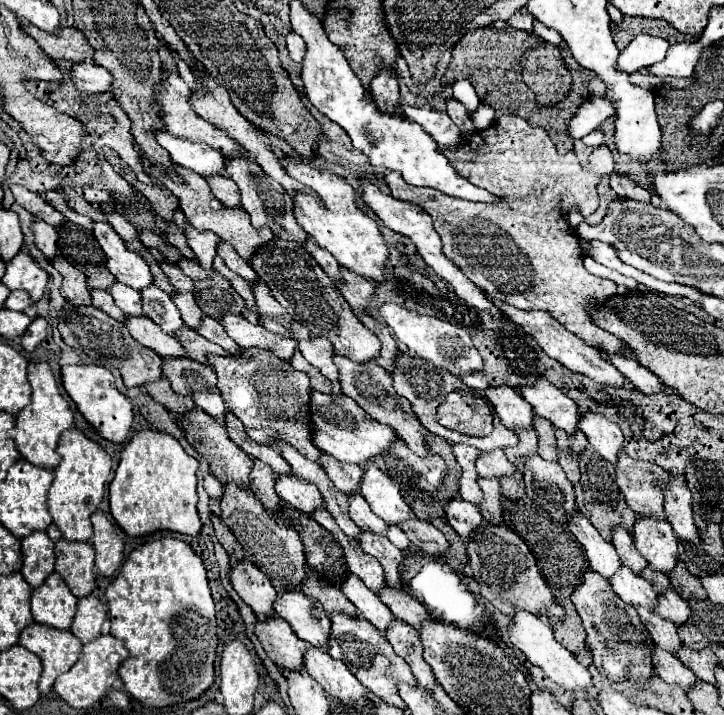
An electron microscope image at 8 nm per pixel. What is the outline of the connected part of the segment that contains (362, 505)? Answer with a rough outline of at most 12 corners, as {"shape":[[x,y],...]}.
{"shape":[[356,492],[348,494],[348,512],[362,530],[386,536],[388,524]]}

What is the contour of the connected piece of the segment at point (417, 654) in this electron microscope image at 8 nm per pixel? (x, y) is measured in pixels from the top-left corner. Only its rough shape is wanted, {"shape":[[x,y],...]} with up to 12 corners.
{"shape":[[402,620],[386,628],[386,640],[408,662],[418,684],[436,678],[422,658],[418,630]]}

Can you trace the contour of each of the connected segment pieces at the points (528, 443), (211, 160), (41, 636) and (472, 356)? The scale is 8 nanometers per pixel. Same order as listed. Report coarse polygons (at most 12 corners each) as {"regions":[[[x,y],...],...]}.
{"regions":[[[516,428],[522,456],[536,452],[536,430]],[[166,130],[156,140],[174,164],[200,176],[224,174],[224,156]],[[34,622],[20,646],[42,660],[40,692],[80,658],[82,642],[72,632]],[[398,304],[378,314],[410,354],[454,376],[482,370],[464,328]]]}

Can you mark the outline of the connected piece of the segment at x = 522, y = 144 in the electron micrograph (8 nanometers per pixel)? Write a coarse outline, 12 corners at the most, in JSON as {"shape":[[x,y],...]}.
{"shape":[[500,116],[438,147],[498,195],[468,202],[386,174],[488,296],[630,356],[586,314],[614,296],[568,222],[614,170]]}

